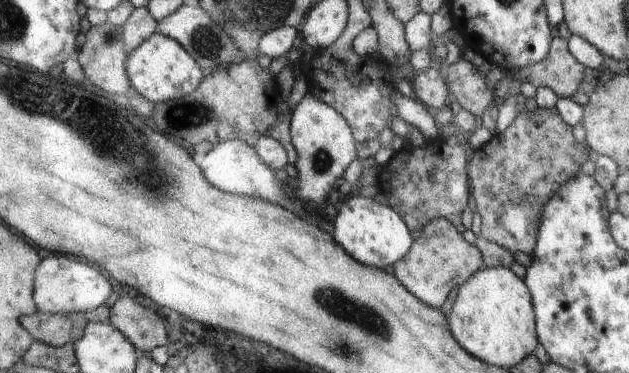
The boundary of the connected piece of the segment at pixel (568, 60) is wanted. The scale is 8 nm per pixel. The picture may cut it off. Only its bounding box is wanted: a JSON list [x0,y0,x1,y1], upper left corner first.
[512,35,585,99]

